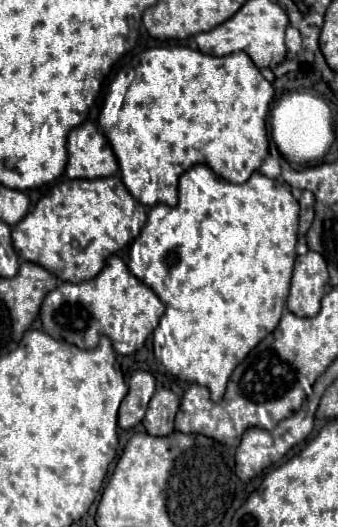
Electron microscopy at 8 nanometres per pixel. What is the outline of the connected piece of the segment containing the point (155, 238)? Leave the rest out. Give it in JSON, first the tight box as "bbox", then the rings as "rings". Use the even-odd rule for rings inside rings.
{"bbox":[128,165,298,401],"rings":[[[194,165],[192,169],[184,171],[180,175],[180,181],[178,181],[178,195],[180,195],[180,201],[178,201],[176,207],[154,205],[150,209],[148,221],[146,221],[144,229],[140,231],[136,241],[132,241],[132,245],[130,245],[128,267],[130,267],[132,275],[136,279],[140,279],[144,285],[148,285],[158,295],[158,299],[164,303],[164,307],[166,307],[158,327],[154,329],[154,355],[156,355],[156,359],[174,377],[178,377],[182,381],[198,383],[198,385],[202,385],[202,387],[206,387],[210,391],[212,401],[222,401],[222,395],[226,391],[226,383],[228,383],[228,377],[232,375],[232,369],[236,369],[236,365],[268,333],[272,333],[272,329],[276,329],[276,325],[278,325],[278,321],[282,317],[282,311],[286,307],[286,297],[288,297],[290,279],[292,279],[292,267],[294,267],[294,259],[296,259],[296,251],[294,249],[296,249],[296,237],[298,237],[298,201],[292,197],[290,189],[286,185],[282,185],[280,181],[268,179],[268,177],[264,177],[258,171],[252,173],[252,177],[246,183],[234,185],[234,183],[218,177],[208,165]]]}

